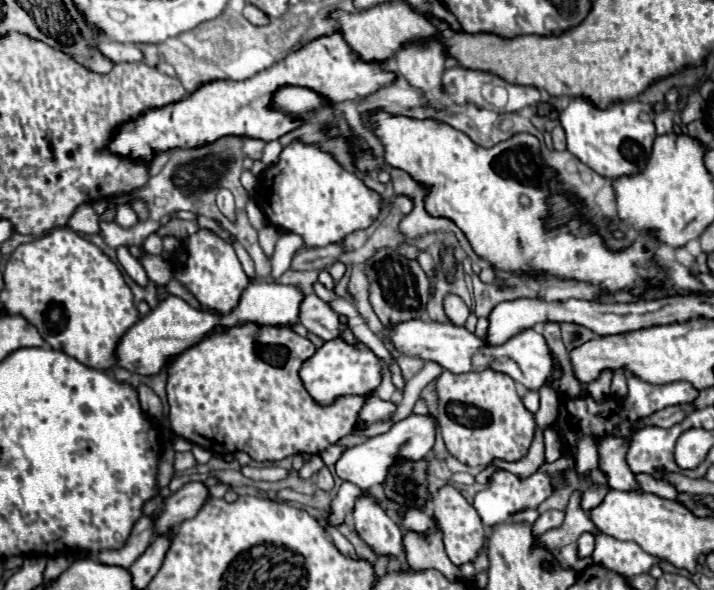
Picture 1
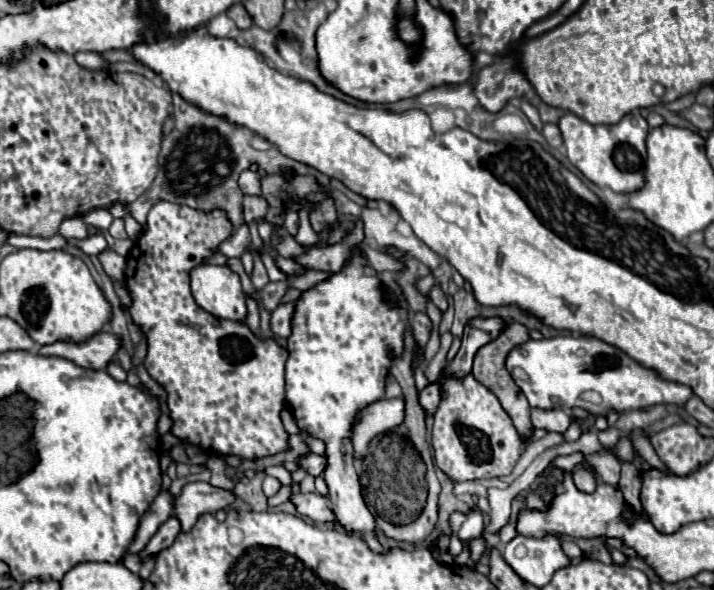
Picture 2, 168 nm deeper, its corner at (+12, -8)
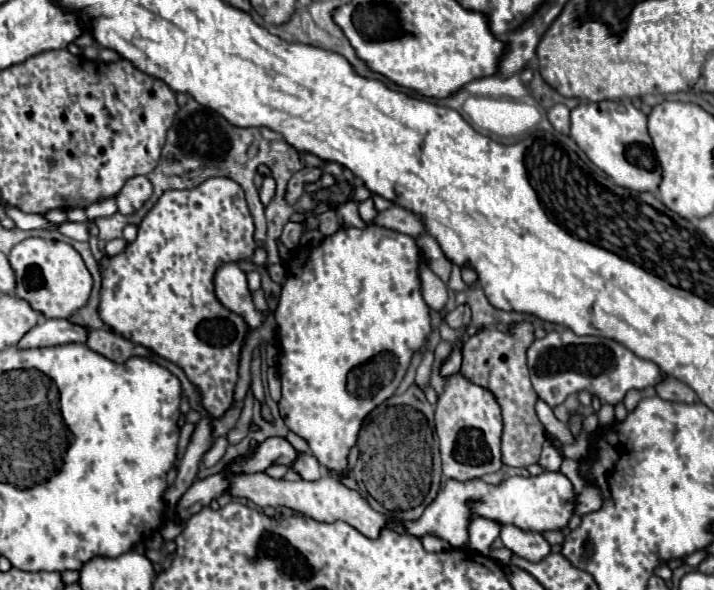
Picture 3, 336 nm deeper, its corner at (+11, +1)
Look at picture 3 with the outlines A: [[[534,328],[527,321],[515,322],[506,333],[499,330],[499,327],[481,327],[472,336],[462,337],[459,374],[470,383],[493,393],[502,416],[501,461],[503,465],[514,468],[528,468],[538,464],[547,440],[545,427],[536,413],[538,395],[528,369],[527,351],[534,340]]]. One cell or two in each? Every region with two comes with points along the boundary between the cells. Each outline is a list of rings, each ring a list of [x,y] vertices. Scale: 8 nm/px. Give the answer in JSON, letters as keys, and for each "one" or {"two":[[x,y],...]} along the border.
{"A":"one"}

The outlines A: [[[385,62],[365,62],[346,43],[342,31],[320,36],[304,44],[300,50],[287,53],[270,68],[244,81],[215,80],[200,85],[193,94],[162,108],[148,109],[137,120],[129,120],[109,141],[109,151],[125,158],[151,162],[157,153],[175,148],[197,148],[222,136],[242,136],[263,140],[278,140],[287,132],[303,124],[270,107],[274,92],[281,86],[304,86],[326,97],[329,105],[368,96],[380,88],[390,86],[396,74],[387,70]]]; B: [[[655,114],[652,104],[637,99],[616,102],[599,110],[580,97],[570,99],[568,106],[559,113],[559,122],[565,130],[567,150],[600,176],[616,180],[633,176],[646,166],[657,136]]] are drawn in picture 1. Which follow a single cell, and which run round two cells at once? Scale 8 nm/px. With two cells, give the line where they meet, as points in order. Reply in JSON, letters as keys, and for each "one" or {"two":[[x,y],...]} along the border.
{"A":"one","B":"one"}

